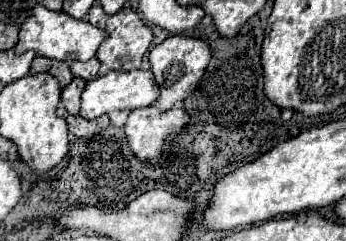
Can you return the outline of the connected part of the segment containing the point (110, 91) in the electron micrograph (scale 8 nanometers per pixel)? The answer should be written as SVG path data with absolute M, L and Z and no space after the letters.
M137 69L137 71L107 71L105 75L99 75L93 81L87 81L83 93L81 93L81 117L95 119L103 113L115 111L115 109L137 109L147 107L159 97L159 85L153 79L151 71Z

